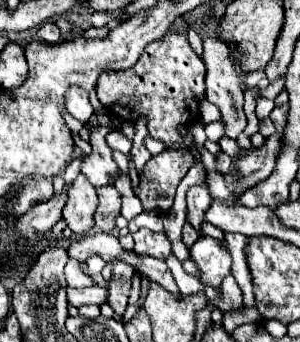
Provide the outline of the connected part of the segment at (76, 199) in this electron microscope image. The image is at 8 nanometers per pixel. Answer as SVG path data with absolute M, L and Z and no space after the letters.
M79 175L71 183L71 191L67 191L67 207L63 207L63 219L67 221L67 227L77 237L85 235L95 225L93 223L95 209L97 209L95 187L91 187L85 175Z

